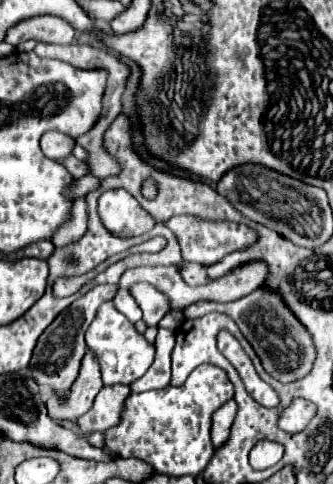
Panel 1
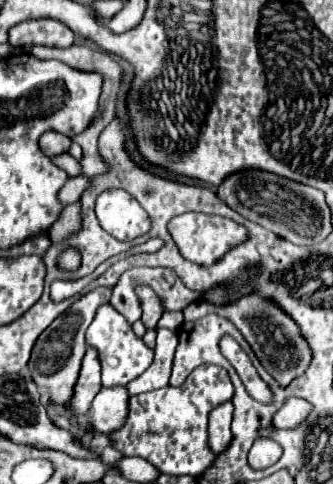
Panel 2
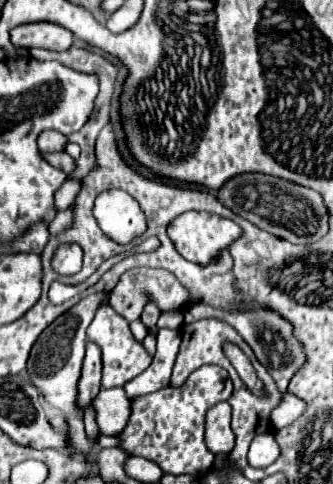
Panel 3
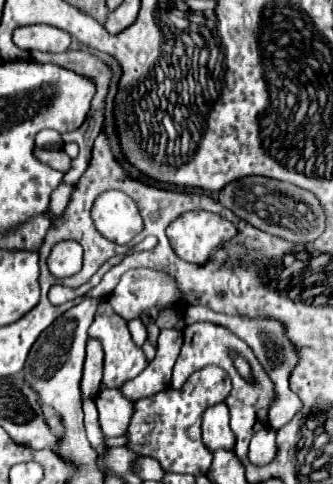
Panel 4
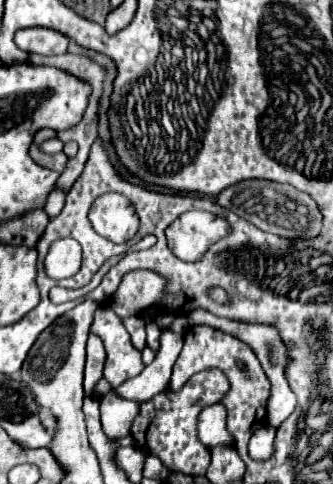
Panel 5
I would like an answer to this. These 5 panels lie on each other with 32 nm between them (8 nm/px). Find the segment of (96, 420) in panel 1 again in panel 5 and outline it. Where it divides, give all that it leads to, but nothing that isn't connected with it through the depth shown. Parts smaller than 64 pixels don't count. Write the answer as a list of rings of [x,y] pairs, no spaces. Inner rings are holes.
[[[108,392],[100,398],[102,404],[102,428],[104,434],[110,438],[122,438],[128,436],[132,428],[132,418],[136,418],[136,412],[140,412],[140,404],[118,398],[114,392]]]

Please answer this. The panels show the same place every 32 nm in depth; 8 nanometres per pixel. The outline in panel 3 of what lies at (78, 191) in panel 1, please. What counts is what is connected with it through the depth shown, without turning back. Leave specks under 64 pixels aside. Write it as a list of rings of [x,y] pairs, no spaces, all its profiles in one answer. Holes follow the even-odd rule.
[[[66,180],[58,190],[56,190],[56,212],[62,212],[62,210],[66,210],[70,204],[72,204],[72,200],[74,200],[74,196],[78,194],[78,190],[80,190],[80,180]]]

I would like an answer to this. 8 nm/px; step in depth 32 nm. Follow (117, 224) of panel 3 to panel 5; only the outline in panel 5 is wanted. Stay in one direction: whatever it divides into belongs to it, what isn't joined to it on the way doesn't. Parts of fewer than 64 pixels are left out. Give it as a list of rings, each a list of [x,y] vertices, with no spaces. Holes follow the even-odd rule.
[[[102,194],[92,202],[90,214],[88,214],[92,228],[102,238],[124,244],[138,232],[140,222],[130,206],[130,202],[122,194]]]

